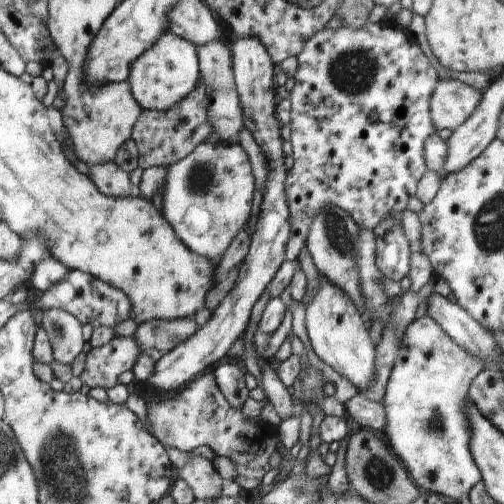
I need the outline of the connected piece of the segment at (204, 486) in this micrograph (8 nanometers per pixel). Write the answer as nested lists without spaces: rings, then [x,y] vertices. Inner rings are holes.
[[[192,458],[179,472],[179,479],[192,488],[195,499],[214,500],[221,496],[222,478],[206,458]]]

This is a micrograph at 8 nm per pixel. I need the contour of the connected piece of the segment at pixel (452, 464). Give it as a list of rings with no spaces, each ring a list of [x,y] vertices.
[[[423,316],[418,320],[415,319],[406,328],[383,399],[386,410],[383,437],[393,448],[394,453],[406,464],[410,477],[421,492],[436,494],[450,502],[461,501],[470,494],[470,490],[478,482],[481,482],[482,474],[470,454],[472,432],[470,418],[466,418],[466,400],[472,380],[482,370],[485,370],[484,362],[455,344],[434,318]]]

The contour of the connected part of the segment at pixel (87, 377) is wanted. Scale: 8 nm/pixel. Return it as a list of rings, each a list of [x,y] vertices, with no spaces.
[[[116,336],[102,348],[91,348],[80,380],[90,388],[110,389],[118,384],[122,372],[135,368],[142,346],[134,336]]]

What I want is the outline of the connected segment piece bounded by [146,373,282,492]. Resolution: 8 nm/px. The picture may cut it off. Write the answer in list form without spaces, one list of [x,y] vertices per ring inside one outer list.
[[[213,373],[198,376],[192,380],[178,396],[160,400],[155,394],[148,402],[147,426],[162,447],[177,448],[181,452],[192,452],[194,448],[207,446],[217,457],[228,458],[236,466],[235,482],[244,490],[259,489],[264,475],[271,469],[269,461],[272,454],[281,450],[278,427],[258,416],[256,420],[247,419],[241,408],[230,406],[222,395]]]

